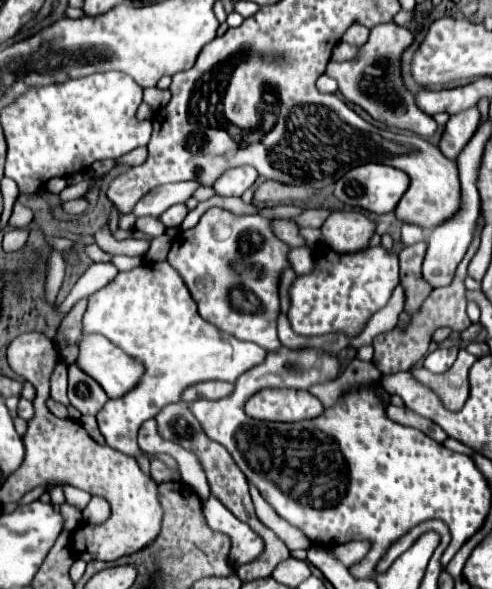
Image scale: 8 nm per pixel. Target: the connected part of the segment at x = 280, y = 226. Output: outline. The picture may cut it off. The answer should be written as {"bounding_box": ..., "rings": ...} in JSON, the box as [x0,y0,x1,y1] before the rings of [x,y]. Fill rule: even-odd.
{"bounding_box":[272,219,304,247],"rings":[[[282,219],[272,221],[272,231],[274,231],[274,235],[276,235],[280,241],[284,241],[286,245],[290,245],[290,247],[300,247],[300,245],[304,245],[304,239],[300,237],[298,229],[300,229],[300,227],[298,227],[296,223],[292,223],[292,221],[282,221]]]}

